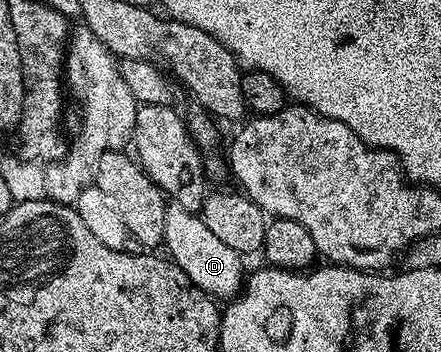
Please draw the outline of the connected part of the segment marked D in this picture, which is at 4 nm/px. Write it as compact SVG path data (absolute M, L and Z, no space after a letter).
M174 203L168 204L163 245L167 249L166 256L185 271L197 288L206 291L213 299L227 301L239 295L245 281L242 254L221 243L221 239L205 227L199 213L191 213Z

